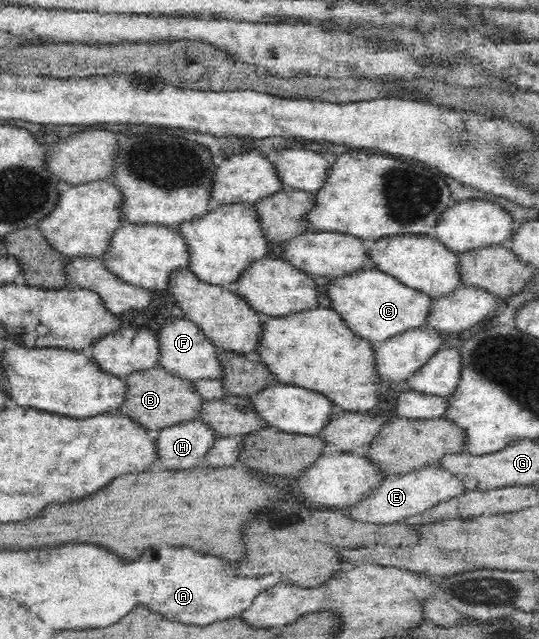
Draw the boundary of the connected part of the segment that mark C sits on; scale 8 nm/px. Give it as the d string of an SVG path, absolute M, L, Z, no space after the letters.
M376 268L356 270L352 274L331 278L326 286L326 294L332 302L331 308L340 314L346 326L373 345L402 332L425 326L433 300Z

